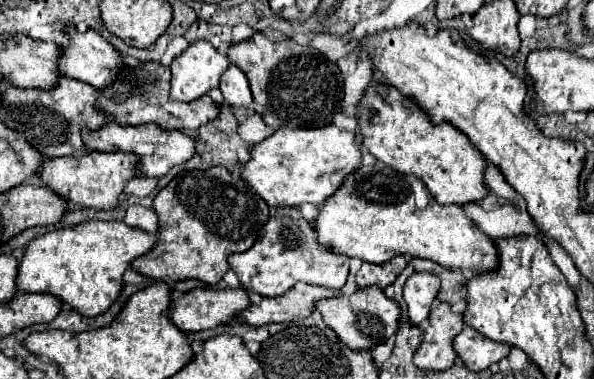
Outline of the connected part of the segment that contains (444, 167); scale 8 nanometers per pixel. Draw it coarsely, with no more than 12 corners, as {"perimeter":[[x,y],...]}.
{"perimeter":[[372,79],[362,145],[420,177],[438,203],[486,197],[486,159],[456,127],[432,125]]}

